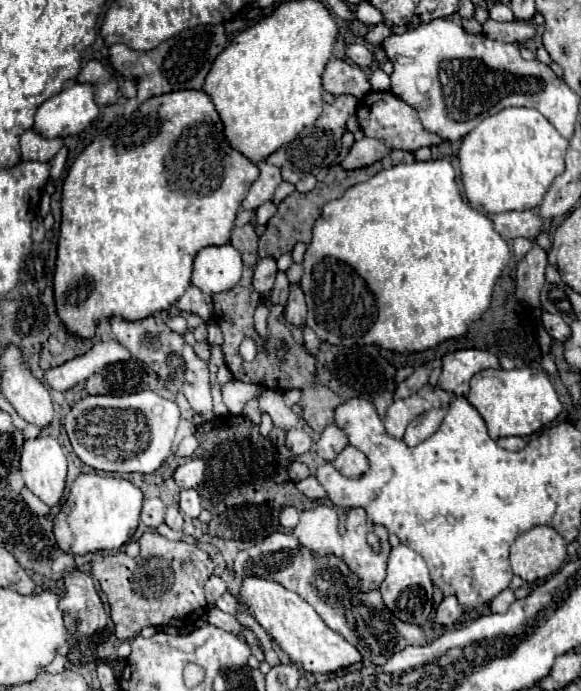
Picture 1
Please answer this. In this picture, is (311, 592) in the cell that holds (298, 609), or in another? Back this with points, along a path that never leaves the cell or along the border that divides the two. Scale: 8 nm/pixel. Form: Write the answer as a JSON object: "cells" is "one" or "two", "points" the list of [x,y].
{"cells":"two","points":[[255,576],[275,580],[284,588],[298,594],[300,598],[303,598],[316,610],[318,616],[324,620],[328,628],[335,630],[345,639]]}

